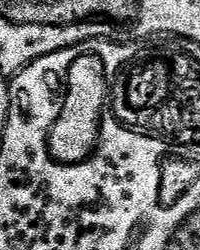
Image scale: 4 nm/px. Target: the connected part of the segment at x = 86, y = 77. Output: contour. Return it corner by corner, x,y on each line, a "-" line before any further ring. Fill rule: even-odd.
91,51
82,52
68,72
62,93
61,111
49,132
49,154
60,165
78,165
93,156
100,136
101,113
105,108
106,65

